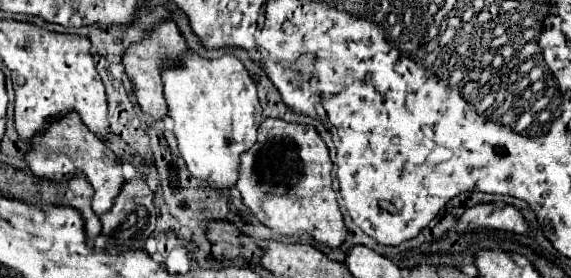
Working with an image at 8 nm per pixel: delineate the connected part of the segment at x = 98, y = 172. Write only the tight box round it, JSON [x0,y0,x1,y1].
[25,111,125,215]

